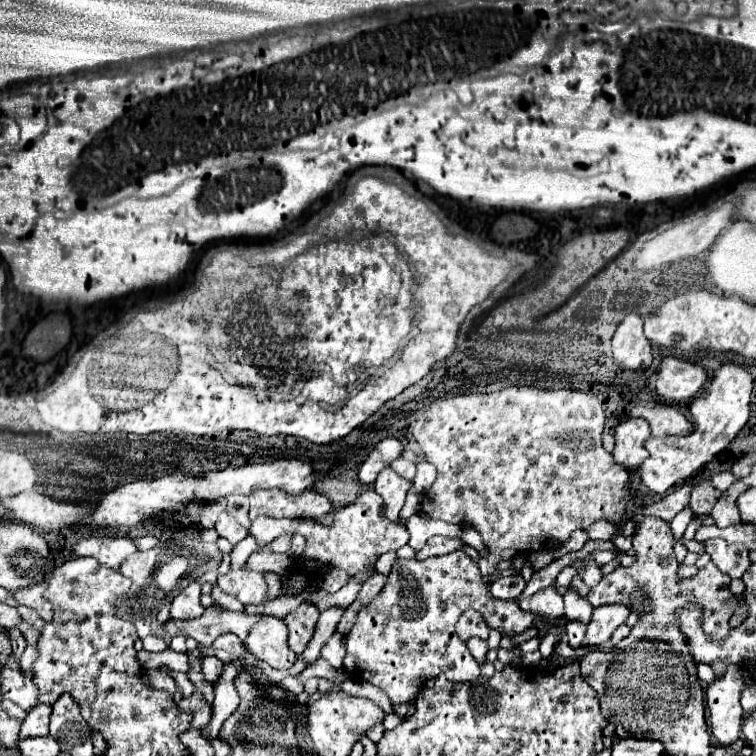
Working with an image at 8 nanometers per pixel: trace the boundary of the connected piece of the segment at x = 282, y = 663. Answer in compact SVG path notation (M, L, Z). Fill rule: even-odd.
M265 615L245 639L245 647L257 659L269 663L273 669L289 669L297 655L287 645L287 625L277 619Z

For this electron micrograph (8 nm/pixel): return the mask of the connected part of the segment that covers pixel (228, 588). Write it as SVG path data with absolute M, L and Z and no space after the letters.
M247 569L229 571L227 575L219 577L219 589L225 593L235 595L241 603L261 605L267 599L267 585L263 573L253 573Z

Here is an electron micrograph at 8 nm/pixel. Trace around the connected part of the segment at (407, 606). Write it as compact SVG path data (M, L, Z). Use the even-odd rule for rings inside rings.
M453 551L425 561L417 561L417 559L395 561L385 589L377 595L373 603L369 603L369 607L359 611L355 627L345 637L345 645L347 645L347 655L343 659L345 671L357 681L369 681L381 687L393 705L411 703L417 697L417 691L421 689L421 681L435 679L439 675L445 675L453 683L475 681L481 675L481 669L477 661L471 657L467 645L461 643L461 639L455 633L457 619L469 607L479 611L491 629L497 629L501 635L509 635L509 637L527 631L535 623L535 617L523 613L517 603L503 603L499 599L491 599L477 563L469 559L463 551Z

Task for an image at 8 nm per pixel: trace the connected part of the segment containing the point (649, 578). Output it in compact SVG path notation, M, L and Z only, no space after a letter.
M635 505L633 511L641 519L641 525L637 533L633 535L633 551L635 551L635 563L631 567L621 567L613 569L609 575L601 579L601 583L589 591L587 599L593 607L605 605L605 603L621 603L627 605L627 609L633 609L633 593L645 595L649 599L649 613L639 615L637 625L631 629L627 641L665 641L665 643L681 643L687 645L687 639L677 623L675 611L683 609L687 605L697 605L703 609L703 631L711 639L725 639L729 631L729 619L733 615L733 607L727 603L731 599L727 575L723 575L710 561L703 568L699 569L697 575L689 579L679 579L677 577L677 559L673 555L673 533L669 525L663 519L657 517L643 517L641 515L641 505Z

